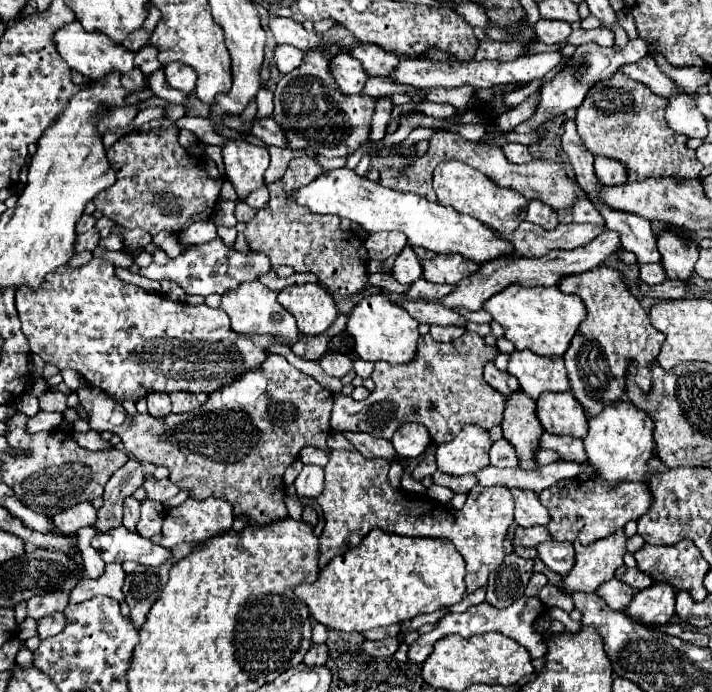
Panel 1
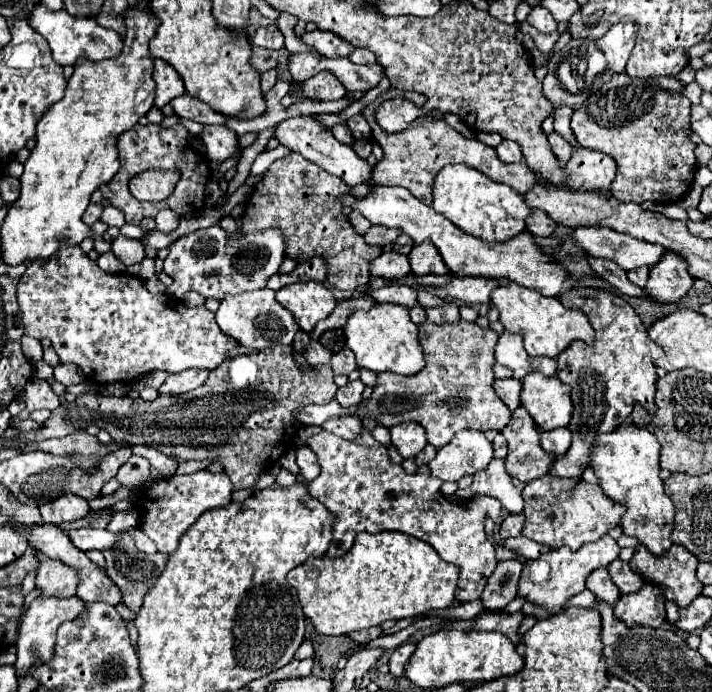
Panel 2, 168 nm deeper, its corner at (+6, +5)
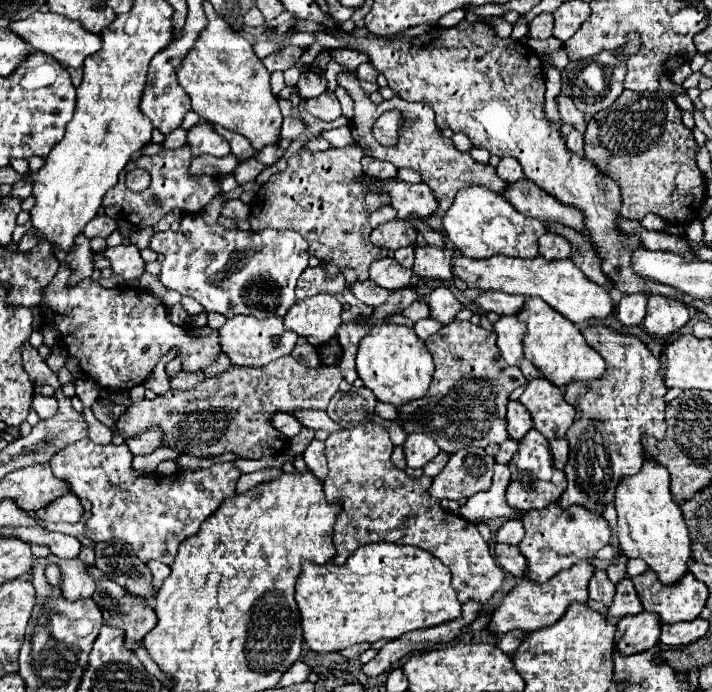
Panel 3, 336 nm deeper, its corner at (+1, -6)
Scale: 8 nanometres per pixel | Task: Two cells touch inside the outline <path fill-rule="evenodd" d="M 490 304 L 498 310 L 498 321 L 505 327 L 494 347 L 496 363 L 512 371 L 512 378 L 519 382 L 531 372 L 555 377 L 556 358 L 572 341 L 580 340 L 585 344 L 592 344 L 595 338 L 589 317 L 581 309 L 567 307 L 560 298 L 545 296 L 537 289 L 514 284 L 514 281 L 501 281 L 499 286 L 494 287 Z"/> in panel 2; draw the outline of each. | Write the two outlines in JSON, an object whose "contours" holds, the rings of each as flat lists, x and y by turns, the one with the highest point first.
{"contours":[[[501,281,499,286,494,287,490,296,490,304,494,305,498,310,498,321,502,323,505,330,521,336,524,341,524,348,531,357,545,356,557,358,563,350,572,344,572,341,580,340,584,341,585,344,592,344,593,338,595,338,594,329,589,322,589,317,583,314,581,309,567,307,563,305,560,298,545,296,543,293,538,292,537,289,514,284,514,281]],[[507,330,498,337,494,347,494,356,496,363,512,371,512,378,518,379,519,382,531,372,541,373,545,377,556,376,556,358,531,357,524,348,521,336]]]}

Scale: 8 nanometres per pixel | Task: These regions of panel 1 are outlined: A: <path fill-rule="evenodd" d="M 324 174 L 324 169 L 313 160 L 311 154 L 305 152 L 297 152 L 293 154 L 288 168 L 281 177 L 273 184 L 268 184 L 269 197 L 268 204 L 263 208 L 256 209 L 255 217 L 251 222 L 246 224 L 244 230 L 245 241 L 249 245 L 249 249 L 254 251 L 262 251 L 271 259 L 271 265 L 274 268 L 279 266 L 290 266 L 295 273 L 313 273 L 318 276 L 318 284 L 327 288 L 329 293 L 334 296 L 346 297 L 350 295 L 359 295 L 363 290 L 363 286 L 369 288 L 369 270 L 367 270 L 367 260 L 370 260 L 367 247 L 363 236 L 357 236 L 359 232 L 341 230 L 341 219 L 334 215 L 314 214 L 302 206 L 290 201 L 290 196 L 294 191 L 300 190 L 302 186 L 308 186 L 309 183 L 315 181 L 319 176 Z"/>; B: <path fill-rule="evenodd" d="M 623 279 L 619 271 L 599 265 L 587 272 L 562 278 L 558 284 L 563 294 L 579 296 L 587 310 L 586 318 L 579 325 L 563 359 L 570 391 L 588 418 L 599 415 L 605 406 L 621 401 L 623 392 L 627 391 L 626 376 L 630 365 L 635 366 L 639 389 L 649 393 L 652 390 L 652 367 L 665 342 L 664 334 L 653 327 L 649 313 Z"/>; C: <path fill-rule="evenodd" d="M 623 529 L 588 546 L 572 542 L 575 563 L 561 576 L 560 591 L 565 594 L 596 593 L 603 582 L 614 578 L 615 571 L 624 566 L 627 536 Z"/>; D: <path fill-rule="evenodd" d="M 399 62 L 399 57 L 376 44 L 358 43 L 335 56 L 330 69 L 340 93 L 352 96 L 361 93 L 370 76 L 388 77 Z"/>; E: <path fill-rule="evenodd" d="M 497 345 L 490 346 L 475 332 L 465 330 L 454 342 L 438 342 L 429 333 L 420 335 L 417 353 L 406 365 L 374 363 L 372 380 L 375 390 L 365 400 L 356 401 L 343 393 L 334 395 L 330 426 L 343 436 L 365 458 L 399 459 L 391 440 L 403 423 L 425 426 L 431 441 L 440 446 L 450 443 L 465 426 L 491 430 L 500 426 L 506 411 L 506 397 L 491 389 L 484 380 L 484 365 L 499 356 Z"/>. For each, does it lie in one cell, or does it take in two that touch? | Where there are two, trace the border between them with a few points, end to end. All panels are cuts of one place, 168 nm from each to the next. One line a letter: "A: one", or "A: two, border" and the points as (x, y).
A: one
B: one
C: one
D: two, border (348, 51), (359, 63), (369, 76)
E: two, border (342, 432), (348, 430), (364, 431), (375, 437), (382, 437), (390, 441)

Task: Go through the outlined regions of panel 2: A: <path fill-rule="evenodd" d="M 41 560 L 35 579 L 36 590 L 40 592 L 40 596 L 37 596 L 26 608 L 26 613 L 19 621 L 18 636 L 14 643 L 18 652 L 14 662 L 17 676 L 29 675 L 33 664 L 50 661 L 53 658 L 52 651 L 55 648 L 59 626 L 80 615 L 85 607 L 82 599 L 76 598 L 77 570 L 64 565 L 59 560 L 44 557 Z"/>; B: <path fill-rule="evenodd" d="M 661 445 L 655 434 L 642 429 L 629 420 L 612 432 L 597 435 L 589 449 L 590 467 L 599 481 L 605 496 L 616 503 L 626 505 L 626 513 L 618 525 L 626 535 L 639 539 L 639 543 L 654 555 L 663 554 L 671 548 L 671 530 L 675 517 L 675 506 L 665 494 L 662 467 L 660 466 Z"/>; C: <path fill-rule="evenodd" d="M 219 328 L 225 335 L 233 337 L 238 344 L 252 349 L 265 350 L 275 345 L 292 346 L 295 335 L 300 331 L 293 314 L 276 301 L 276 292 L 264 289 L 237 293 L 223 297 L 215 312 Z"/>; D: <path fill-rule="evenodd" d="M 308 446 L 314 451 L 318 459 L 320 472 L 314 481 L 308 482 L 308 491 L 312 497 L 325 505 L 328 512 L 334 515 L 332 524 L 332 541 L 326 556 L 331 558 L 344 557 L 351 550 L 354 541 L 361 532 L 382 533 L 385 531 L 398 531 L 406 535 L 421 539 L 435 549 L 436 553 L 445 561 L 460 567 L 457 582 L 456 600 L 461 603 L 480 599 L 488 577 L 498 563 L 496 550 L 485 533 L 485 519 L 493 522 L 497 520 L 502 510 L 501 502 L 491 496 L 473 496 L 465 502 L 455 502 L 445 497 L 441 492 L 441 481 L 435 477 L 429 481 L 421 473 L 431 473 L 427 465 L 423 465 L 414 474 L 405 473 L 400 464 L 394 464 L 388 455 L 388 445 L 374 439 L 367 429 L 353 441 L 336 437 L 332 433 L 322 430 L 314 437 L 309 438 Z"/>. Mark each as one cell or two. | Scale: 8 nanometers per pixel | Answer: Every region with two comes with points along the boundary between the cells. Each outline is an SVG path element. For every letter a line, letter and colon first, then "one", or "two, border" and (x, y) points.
A: two, border (40, 595), (43, 594), (56, 598), (75, 596)
B: one
C: one
D: one

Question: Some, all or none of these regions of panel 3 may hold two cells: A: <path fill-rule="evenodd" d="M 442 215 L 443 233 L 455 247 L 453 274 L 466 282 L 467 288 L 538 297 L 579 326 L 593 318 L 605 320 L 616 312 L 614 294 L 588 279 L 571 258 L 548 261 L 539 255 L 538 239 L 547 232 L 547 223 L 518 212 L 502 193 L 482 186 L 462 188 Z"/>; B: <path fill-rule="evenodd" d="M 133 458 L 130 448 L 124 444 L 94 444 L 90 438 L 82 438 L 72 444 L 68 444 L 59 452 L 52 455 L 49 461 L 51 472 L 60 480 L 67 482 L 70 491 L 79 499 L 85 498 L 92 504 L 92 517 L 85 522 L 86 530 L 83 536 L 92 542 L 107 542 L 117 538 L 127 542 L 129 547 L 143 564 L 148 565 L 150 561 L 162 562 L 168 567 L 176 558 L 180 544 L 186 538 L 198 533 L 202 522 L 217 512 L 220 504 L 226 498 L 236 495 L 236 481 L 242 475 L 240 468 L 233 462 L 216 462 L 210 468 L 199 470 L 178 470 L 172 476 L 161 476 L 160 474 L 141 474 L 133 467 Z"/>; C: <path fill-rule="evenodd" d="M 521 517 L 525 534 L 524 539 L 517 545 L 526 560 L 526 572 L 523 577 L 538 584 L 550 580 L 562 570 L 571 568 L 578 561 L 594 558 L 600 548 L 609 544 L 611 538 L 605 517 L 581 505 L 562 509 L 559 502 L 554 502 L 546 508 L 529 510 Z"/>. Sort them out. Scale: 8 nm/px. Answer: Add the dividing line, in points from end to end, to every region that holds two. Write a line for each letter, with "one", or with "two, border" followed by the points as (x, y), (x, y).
A: two, border (455, 251), (460, 251), (473, 259), (484, 259), (494, 254), (525, 258), (539, 255)
B: one
C: one

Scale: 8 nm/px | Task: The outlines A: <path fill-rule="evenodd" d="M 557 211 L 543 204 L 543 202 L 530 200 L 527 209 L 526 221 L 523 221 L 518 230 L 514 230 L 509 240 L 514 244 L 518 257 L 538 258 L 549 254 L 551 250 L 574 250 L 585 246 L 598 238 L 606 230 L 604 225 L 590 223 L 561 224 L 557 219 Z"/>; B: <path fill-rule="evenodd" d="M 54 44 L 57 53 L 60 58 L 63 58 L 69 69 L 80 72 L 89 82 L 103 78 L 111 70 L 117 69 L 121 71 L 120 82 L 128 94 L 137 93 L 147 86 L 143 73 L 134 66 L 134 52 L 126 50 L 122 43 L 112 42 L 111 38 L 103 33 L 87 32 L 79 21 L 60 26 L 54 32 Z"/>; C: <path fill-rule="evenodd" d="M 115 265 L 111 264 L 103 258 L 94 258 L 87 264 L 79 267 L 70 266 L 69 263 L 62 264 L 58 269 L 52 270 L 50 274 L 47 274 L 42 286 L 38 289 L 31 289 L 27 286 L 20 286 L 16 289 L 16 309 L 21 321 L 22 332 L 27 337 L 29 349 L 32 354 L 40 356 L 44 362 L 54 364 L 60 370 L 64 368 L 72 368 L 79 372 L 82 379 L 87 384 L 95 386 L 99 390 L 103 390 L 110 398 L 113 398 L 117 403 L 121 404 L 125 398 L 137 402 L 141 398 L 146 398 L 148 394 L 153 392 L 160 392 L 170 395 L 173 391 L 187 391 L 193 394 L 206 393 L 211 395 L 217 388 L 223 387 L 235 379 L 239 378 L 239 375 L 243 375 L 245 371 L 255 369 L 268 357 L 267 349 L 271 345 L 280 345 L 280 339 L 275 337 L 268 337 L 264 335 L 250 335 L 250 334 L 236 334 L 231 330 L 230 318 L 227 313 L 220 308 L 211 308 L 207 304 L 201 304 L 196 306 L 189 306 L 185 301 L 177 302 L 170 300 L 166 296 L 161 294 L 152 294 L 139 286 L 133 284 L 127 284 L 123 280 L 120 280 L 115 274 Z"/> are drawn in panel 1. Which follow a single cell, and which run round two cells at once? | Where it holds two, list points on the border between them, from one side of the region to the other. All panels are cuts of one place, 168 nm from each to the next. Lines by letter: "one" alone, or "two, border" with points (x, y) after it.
A: two, border (526, 221), (540, 225), (545, 229), (553, 229), (559, 224)
B: one
C: one

